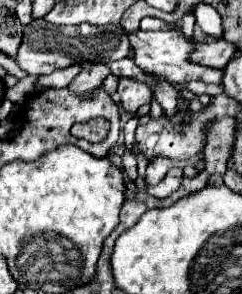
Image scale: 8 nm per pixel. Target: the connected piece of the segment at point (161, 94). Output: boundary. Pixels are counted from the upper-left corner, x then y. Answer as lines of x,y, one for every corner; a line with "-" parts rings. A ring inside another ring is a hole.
157,77
157,81
159,81
159,85
155,91
155,99
163,107
163,115
173,117
177,113
177,91
171,87
171,83
163,81
161,77

